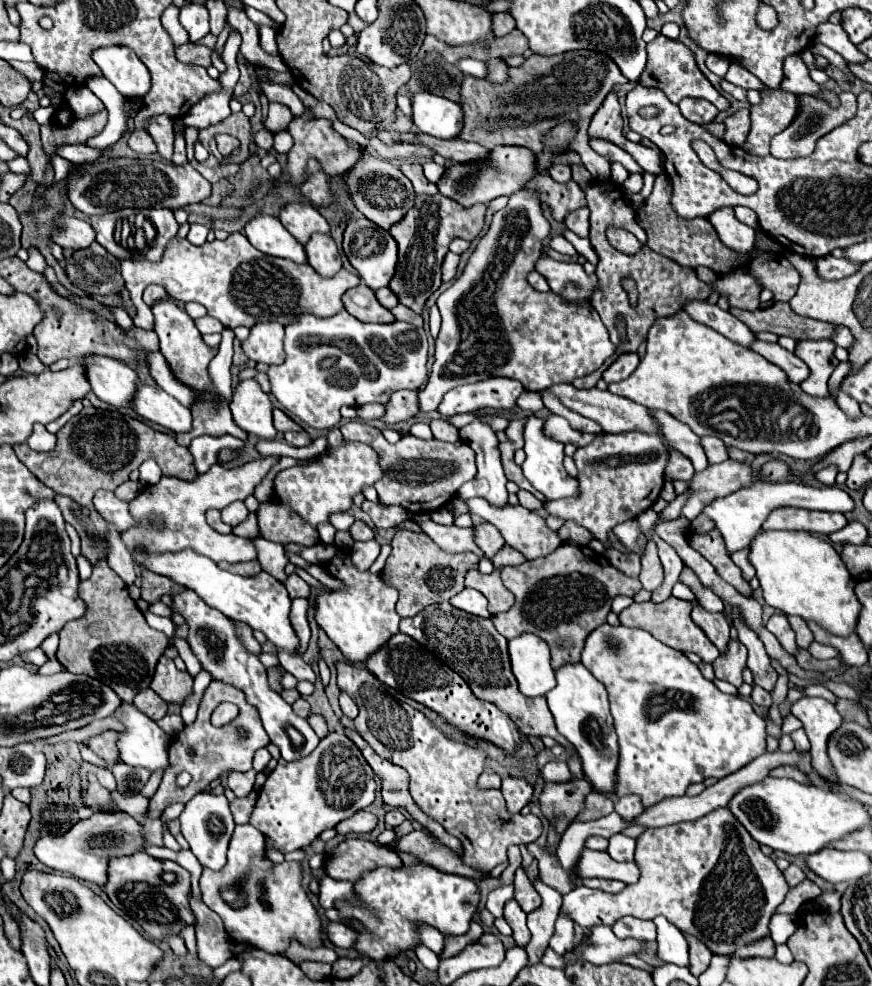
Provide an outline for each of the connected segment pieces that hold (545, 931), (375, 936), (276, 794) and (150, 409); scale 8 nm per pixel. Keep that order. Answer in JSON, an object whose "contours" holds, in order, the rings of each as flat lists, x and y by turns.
{"contours":[[[537,876,533,880,533,888,539,892,541,896,541,906,535,908,533,912,529,912,527,916,527,924,531,930,531,942,525,946,527,954,529,954,529,964,537,964,549,944,549,938,555,932,555,920,559,916,559,908,561,908,561,892,553,892,553,888,549,888,541,876]],[[421,862,399,870,375,868,365,872,355,884,355,890,361,900,365,900,367,912,351,902,341,902,337,908,343,918,357,918,363,922,365,932,359,932,355,948,373,960,385,960,387,956,413,950,415,944,421,942,415,934,415,922,427,922,439,928,441,934,465,934,479,904,479,890,473,880,457,874,443,874]],[[329,732,311,756,301,758,299,762,277,762,277,768,267,776,267,782,259,792,249,824,271,838,275,848,285,854,309,846,323,830,333,828,337,822,353,816,357,810,363,810,373,802,373,798,375,774,361,756,359,748,345,734]],[[139,386,133,400,133,410,141,418,163,426,173,434,189,432,191,428,191,410,155,386]]]}

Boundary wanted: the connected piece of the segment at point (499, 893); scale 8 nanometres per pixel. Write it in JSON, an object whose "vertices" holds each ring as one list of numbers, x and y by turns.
{"vertices":[[501,886,489,894,485,906,495,918,499,918,499,916,503,916,503,904,511,898,513,898,513,886]]}

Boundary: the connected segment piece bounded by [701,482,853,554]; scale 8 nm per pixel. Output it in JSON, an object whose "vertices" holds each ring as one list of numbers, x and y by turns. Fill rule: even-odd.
{"vertices":[[787,482,787,484,753,484,749,488,741,488,729,496,717,498,713,502,709,502,701,514,705,514,707,518,711,518,717,524,717,530,723,534,727,552,735,552,741,548,747,548,753,540,753,536,757,536,757,532,761,532,763,522,767,520,769,512,777,510,777,508,805,508,805,510,833,510,833,512,849,512,853,510,853,500,849,498,849,494,837,486,825,486,825,488,809,488,803,486,799,482]]}

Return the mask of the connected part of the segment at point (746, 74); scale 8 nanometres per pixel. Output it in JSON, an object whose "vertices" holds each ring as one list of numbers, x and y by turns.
{"vertices":[[731,62,729,64,729,72,725,74,725,80,733,82,735,86,741,86,741,88,747,88,747,90,767,90,765,84,761,84,761,80,757,80,757,76,749,70,745,70,741,64,737,62]]}

